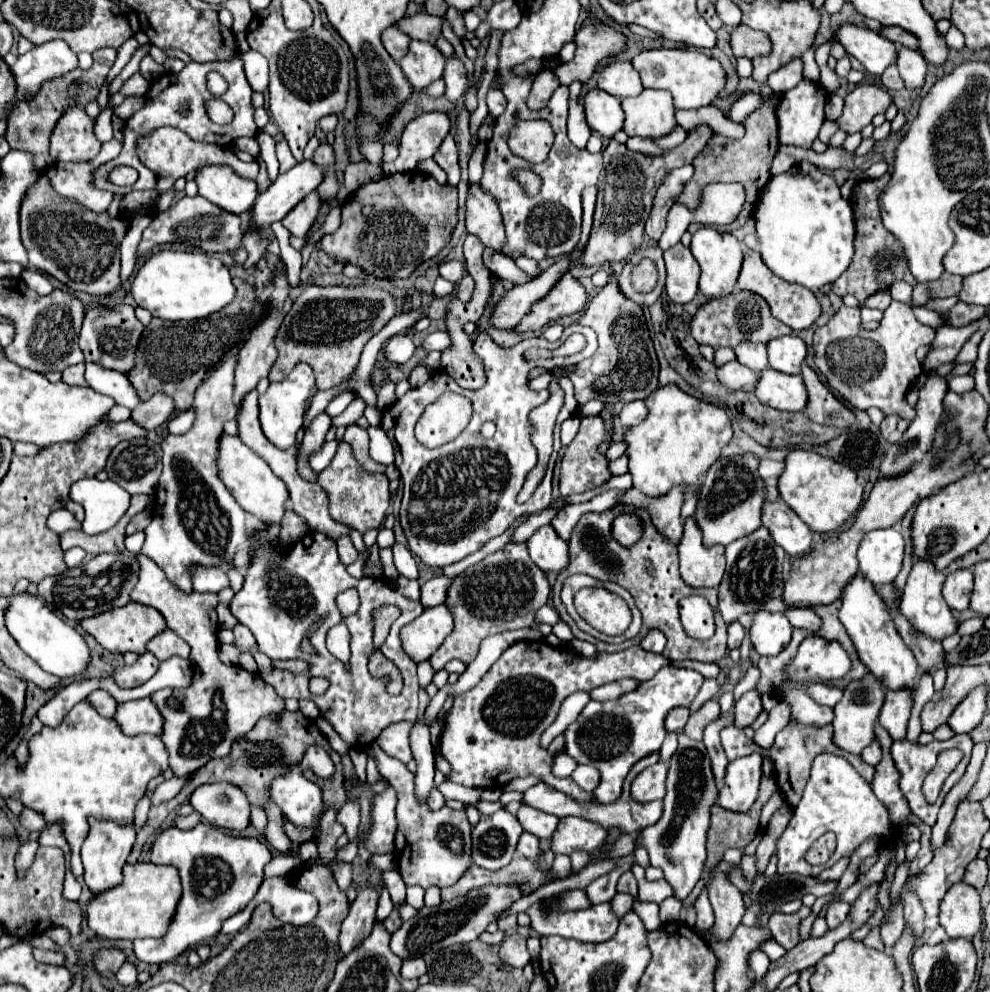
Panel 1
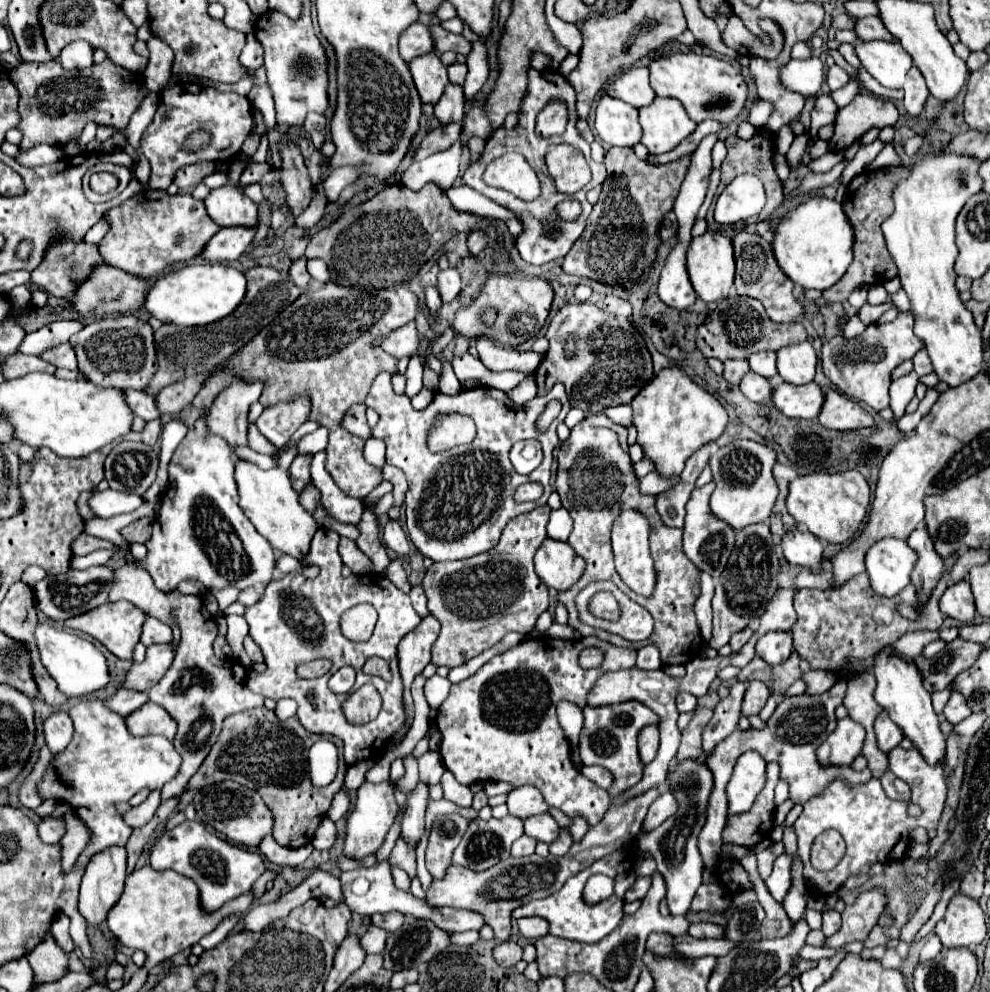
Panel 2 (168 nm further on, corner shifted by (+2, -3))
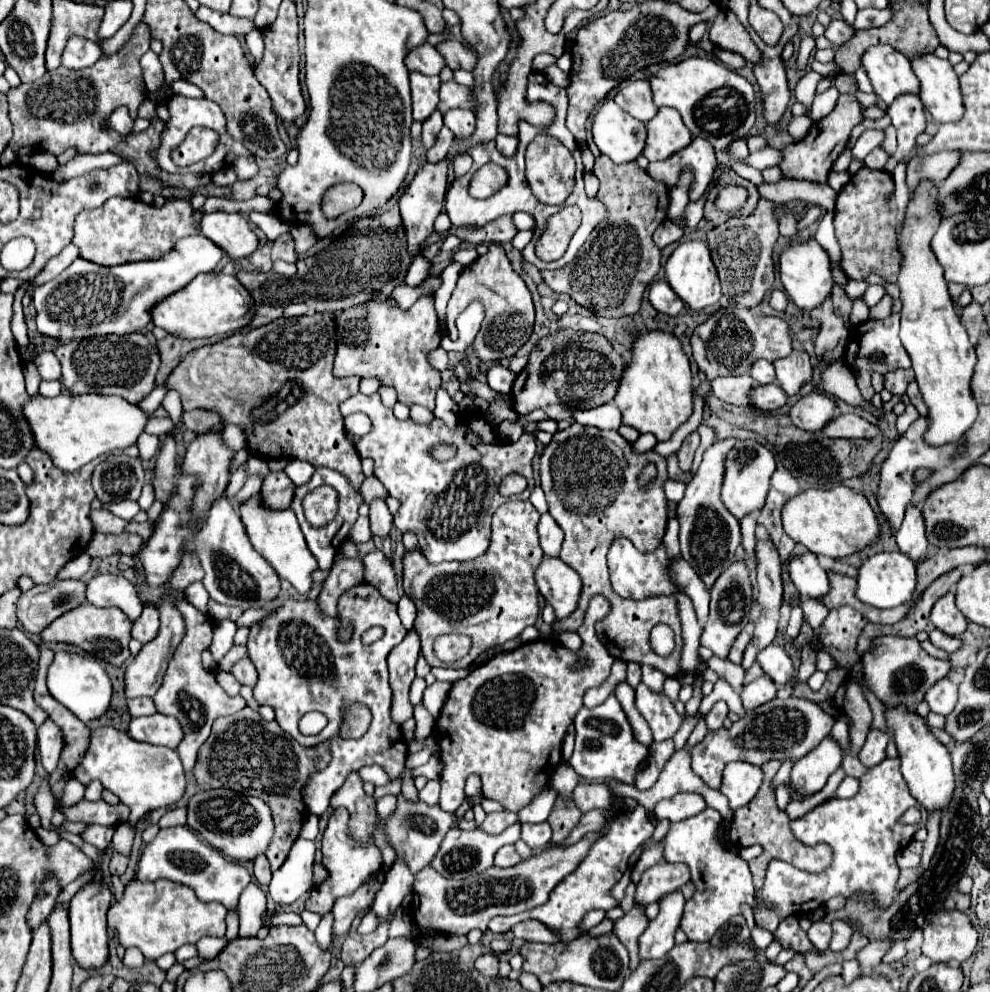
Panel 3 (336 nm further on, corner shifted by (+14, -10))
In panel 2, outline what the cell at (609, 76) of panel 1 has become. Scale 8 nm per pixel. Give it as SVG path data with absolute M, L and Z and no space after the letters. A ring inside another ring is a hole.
M632 67L618 75L610 85L608 85L608 95L622 99L634 107L646 107L654 101L656 93L652 91L648 83L648 69L646 67Z

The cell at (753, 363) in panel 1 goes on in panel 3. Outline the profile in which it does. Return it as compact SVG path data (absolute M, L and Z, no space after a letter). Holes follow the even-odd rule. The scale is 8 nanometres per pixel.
M766 360L754 362L750 374L752 374L752 378L754 378L758 384L772 384L772 382L776 382L774 364L772 364L772 362L766 362Z

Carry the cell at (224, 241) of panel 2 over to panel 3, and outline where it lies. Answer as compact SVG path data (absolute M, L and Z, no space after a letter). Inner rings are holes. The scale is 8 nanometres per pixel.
M186 236L176 242L174 250L158 260L96 266L94 262L76 258L60 276L34 290L36 328L42 336L50 336L58 342L140 332L152 322L150 310L156 302L182 290L198 274L212 272L222 256L222 250L208 238Z

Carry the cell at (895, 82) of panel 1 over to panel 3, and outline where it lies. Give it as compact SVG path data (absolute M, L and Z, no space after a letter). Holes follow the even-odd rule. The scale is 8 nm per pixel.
M814 60L811 63L811 69L821 75L829 75L829 74L839 74L841 73L841 68L836 64L835 61L829 63L820 63Z

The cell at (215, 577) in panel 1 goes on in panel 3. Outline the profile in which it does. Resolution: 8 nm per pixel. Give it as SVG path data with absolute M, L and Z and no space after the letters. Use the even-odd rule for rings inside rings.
M220 620L214 628L214 640L210 646L210 652L216 662L234 646L234 634L236 634L236 624L230 620Z

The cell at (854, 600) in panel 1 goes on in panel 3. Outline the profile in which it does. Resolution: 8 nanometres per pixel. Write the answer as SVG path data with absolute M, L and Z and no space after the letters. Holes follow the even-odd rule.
M904 706L898 708L888 708L886 710L886 720L892 730L892 736L896 740L900 760L902 760L902 776L910 788L910 794L928 810L944 810L950 804L950 798L954 794L954 770L952 770L952 760L944 744L940 744L932 732L926 728L926 720L920 718L914 712L908 712Z

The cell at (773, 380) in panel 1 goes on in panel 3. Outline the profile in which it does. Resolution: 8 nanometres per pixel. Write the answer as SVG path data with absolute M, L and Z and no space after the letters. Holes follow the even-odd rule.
M810 392L792 406L790 420L806 432L820 432L826 422L836 418L836 414L838 406L834 398L828 398L822 392Z

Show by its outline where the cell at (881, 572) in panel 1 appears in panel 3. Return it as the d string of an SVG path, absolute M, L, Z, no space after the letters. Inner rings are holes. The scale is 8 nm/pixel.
M902 552L874 554L860 566L856 596L874 608L896 608L914 598L916 590L916 564Z

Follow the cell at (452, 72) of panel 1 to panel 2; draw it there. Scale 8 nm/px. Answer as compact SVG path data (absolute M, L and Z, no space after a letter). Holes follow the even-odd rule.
M448 83L442 99L434 105L434 115L440 123L452 123L464 119L464 89L458 83Z

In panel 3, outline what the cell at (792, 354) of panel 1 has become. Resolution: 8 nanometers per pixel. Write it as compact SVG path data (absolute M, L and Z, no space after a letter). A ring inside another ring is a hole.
M804 350L792 352L790 356L774 362L774 366L776 366L776 378L788 396L798 394L804 384L812 382L812 364L810 356Z

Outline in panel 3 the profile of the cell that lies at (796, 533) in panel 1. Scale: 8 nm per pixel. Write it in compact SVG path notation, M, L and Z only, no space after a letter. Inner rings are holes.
M806 552L788 564L790 578L800 596L822 598L830 592L830 580L826 570L818 564L816 554Z

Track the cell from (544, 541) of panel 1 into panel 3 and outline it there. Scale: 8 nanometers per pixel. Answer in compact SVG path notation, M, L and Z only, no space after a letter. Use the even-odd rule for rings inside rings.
M544 558L536 570L536 584L540 594L556 610L556 618L568 618L580 600L582 580L570 566L560 558Z

